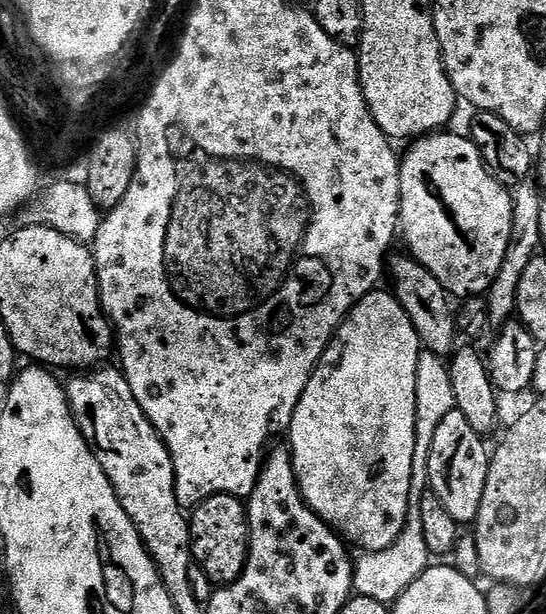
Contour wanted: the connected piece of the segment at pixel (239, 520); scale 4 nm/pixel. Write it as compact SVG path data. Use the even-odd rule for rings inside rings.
M234 495L207 497L192 508L189 527L194 564L201 567L215 585L228 585L235 582L241 576L241 570L245 567L245 558L249 552L249 513L246 504Z

